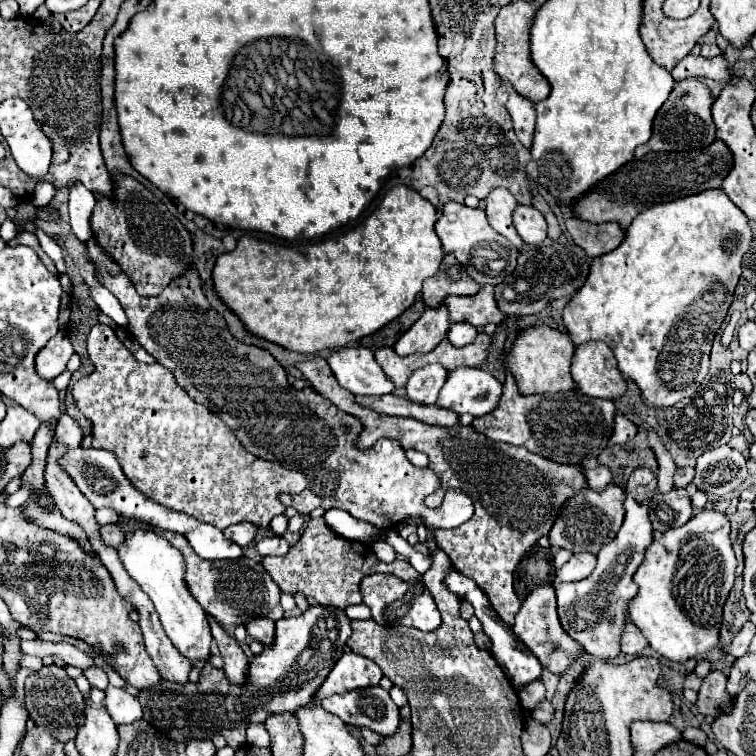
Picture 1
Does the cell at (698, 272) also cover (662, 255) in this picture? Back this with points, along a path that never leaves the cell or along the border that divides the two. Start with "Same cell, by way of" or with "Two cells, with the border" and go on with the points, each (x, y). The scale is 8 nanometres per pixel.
Same cell, by way of (679, 260)

